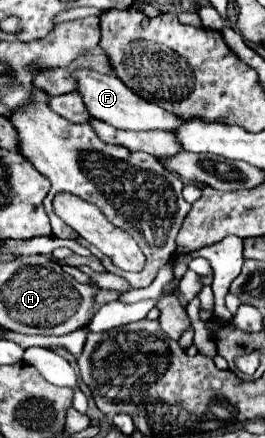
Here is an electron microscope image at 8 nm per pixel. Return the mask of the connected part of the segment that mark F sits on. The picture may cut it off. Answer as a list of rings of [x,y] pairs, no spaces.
[[[83,68],[83,70],[73,72],[73,76],[79,82],[77,90],[81,92],[91,116],[95,116],[97,120],[103,120],[103,122],[107,122],[107,124],[111,124],[115,128],[123,128],[123,130],[167,130],[167,132],[173,132],[181,124],[185,124],[183,118],[159,108],[157,104],[149,104],[141,96],[135,96],[135,92],[131,92],[131,88],[127,88],[115,74],[99,74],[99,72]]]

